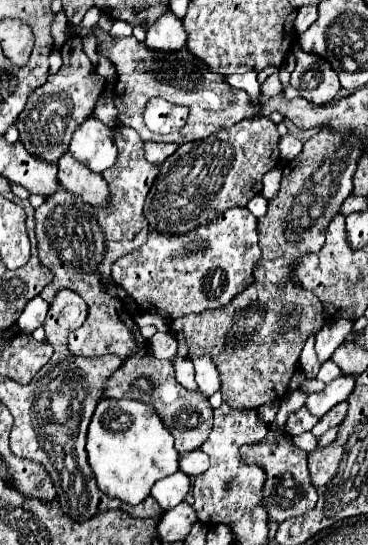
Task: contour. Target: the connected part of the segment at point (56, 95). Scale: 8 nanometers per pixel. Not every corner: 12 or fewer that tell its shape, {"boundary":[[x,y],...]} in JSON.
{"boundary":[[81,37],[17,119],[25,149],[49,163],[91,117],[105,79]]}

